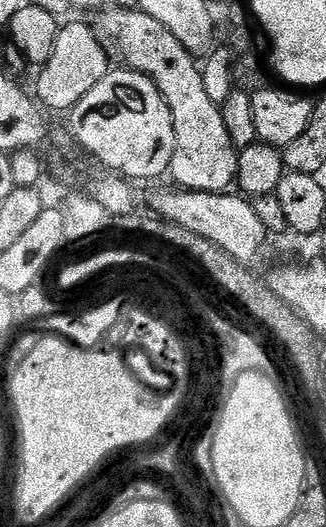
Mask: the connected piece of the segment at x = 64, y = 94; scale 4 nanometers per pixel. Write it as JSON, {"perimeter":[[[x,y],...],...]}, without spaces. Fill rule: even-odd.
{"perimeter":[[[69,24],[57,33],[55,50],[51,50],[51,58],[46,64],[40,65],[41,77],[37,80],[35,96],[46,109],[54,108],[62,114],[68,113],[87,94],[87,90],[95,87],[111,71],[109,56],[101,45],[99,37],[93,33],[89,24]]]}

